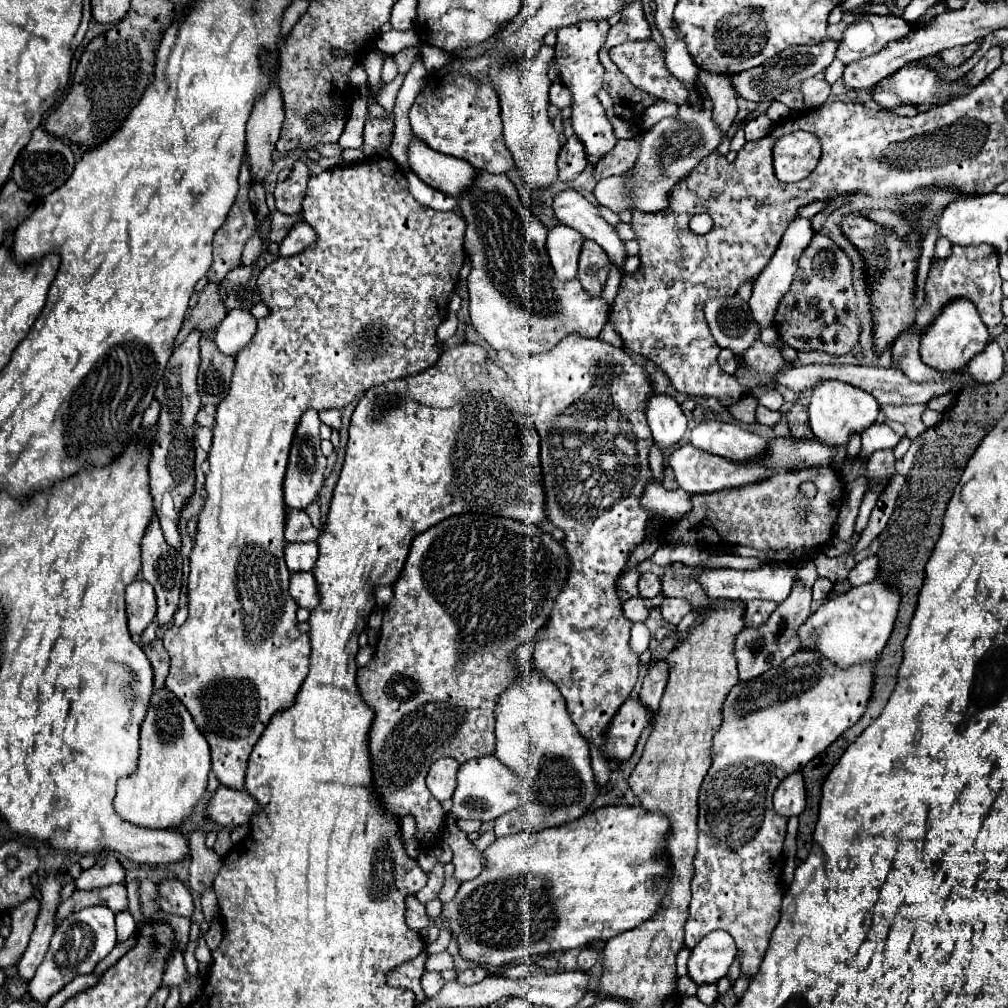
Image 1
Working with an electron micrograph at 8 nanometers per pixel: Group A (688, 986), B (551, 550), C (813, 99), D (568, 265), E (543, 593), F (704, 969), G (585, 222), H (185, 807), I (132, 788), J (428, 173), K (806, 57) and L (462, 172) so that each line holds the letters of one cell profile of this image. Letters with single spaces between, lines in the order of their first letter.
A
B E
C
D
F
G
H I
J L
K

